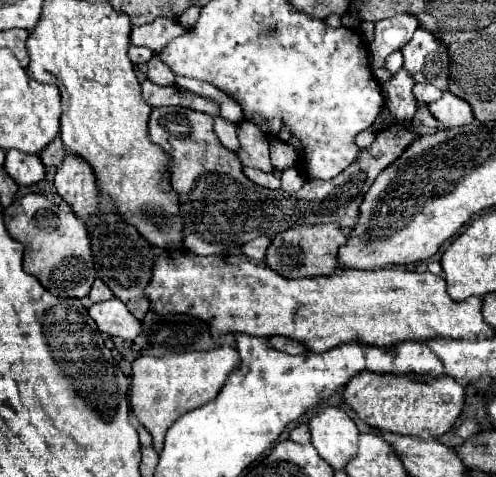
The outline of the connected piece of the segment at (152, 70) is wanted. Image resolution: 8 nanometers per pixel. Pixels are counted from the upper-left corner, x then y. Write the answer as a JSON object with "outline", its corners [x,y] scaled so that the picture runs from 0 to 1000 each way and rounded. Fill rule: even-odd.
{"outline":[[[317,115],[304,119],[304,128],[296,132],[296,140],[300,140],[296,166],[304,166],[308,174],[321,174],[321,178],[349,178],[353,174],[349,149]]]}

